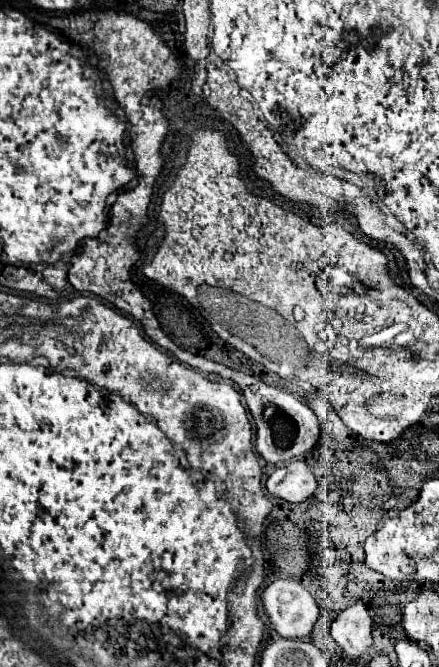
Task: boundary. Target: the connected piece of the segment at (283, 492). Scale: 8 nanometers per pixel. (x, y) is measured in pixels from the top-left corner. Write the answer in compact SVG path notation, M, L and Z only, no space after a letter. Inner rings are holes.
M291 461L283 467L277 467L273 475L269 475L265 487L279 499L299 503L315 493L317 481L305 461Z

